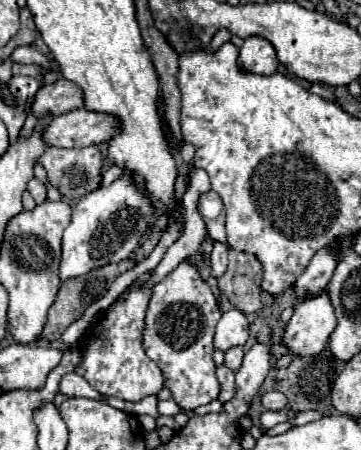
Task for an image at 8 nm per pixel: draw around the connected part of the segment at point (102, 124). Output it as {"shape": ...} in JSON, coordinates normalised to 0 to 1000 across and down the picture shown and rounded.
{"shape":[[[199,244],[150,258],[116,293],[127,324],[155,329],[233,329],[249,320],[299,316],[327,293],[327,267],[305,253],[244,244]]]}

